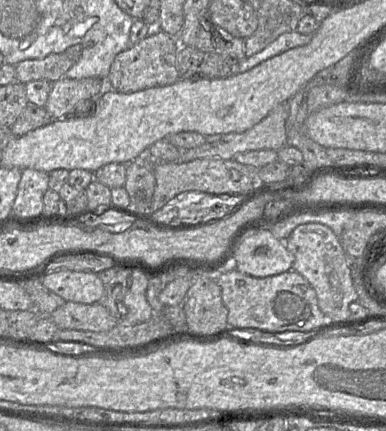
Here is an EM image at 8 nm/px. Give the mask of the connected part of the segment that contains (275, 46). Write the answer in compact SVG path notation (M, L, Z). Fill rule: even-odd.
M297 31L283 33L260 52L255 53L246 60L239 61L238 72L246 72L273 56L306 45L312 40L312 37L313 34L300 34Z

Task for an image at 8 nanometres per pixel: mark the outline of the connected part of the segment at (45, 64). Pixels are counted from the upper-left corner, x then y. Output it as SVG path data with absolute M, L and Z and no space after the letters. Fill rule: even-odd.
M65 53L24 60L15 65L16 81L22 84L33 80L56 82L63 78L75 63Z

